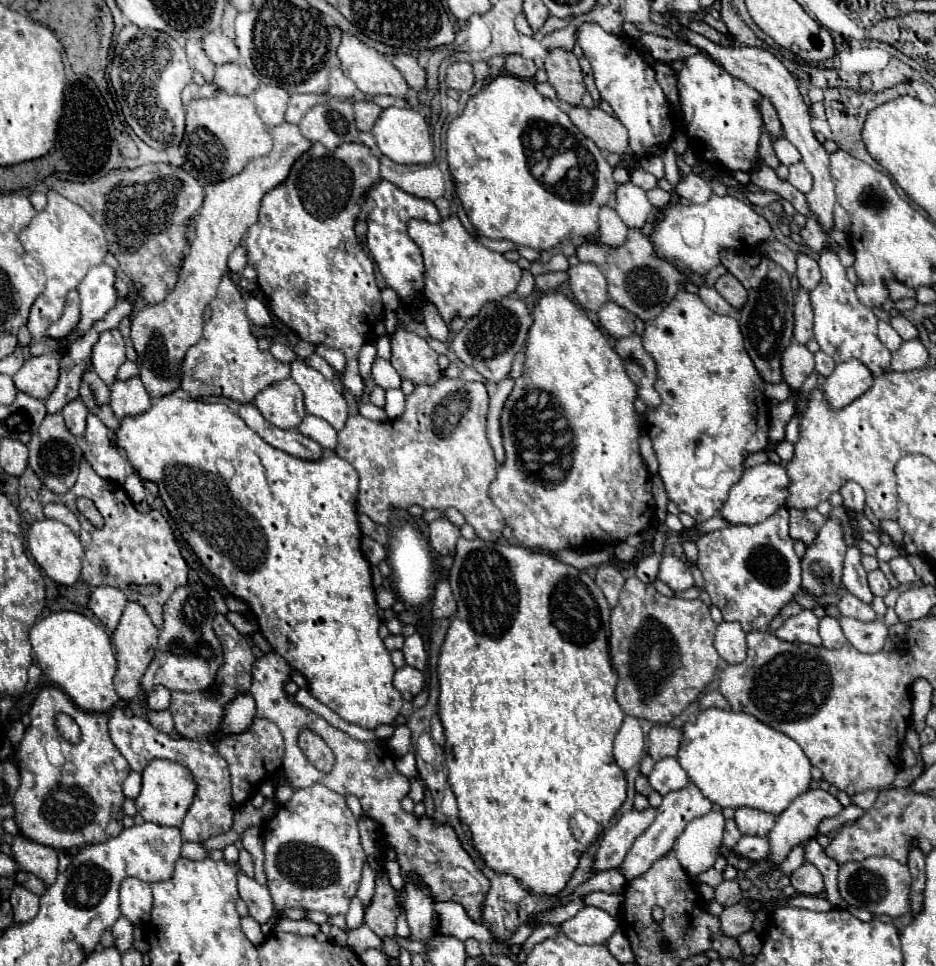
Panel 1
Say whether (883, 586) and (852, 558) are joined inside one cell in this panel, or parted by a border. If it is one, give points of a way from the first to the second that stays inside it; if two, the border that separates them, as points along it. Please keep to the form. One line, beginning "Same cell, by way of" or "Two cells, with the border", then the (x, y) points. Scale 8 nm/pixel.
Two cells, with the border (868, 573), (867, 582), (874, 597)

